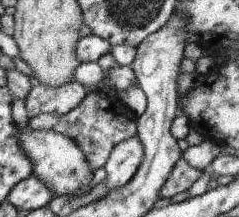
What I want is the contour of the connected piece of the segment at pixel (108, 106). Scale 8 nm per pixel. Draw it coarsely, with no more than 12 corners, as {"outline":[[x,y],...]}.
{"outline":[[87,94],[60,116],[29,118],[72,139],[93,171],[138,133],[116,96]]}

